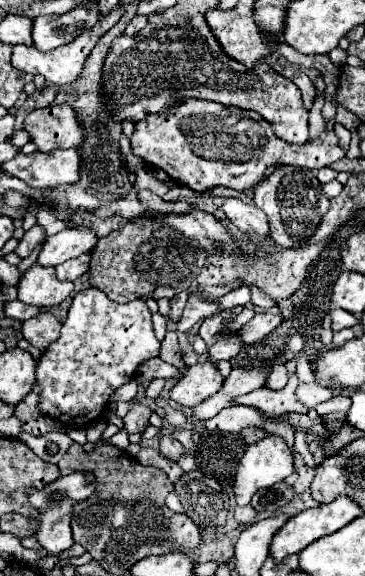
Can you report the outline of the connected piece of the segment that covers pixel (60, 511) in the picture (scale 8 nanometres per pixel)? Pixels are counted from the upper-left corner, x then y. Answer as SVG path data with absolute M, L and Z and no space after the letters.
M75 472L69 476L61 476L57 478L53 484L45 486L43 490L31 490L29 492L29 500L35 508L39 508L41 518L39 518L39 532L35 534L35 538L39 540L39 544L49 552L49 554L61 554L67 548L73 546L73 536L71 536L71 508L75 502L81 502L85 496L89 496L89 492L95 488L95 484L85 484L85 474L83 472Z

